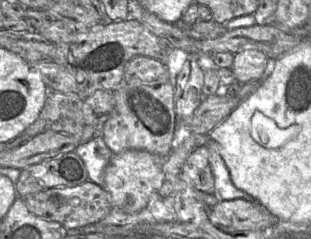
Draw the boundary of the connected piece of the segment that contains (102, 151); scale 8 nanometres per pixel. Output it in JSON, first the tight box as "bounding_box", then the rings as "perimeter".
{"bounding_box":[74,137,113,187],"perimeter":[[[94,137],[79,145],[74,151],[84,162],[88,180],[103,187],[105,169],[113,155],[103,138]]]}

